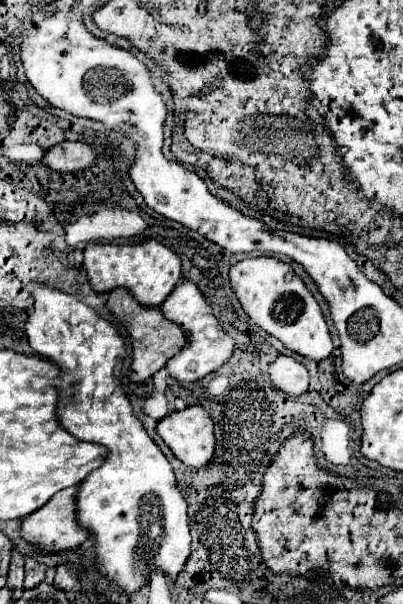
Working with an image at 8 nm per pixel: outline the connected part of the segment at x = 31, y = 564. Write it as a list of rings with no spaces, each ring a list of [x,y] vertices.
[[[28,556],[26,558],[26,580],[24,580],[24,588],[32,588],[32,586],[40,584],[44,580],[44,572],[46,572],[46,564],[40,564],[32,556]]]

